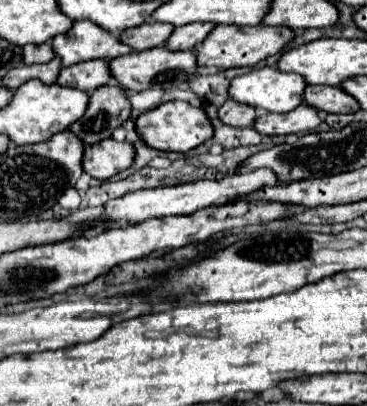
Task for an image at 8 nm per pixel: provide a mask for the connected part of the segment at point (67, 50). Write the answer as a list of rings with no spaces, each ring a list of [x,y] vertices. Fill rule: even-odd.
[[[88,19],[76,21],[68,33],[56,35],[52,49],[62,59],[64,67],[90,59],[114,59],[132,51],[128,45],[120,43],[118,37]]]

